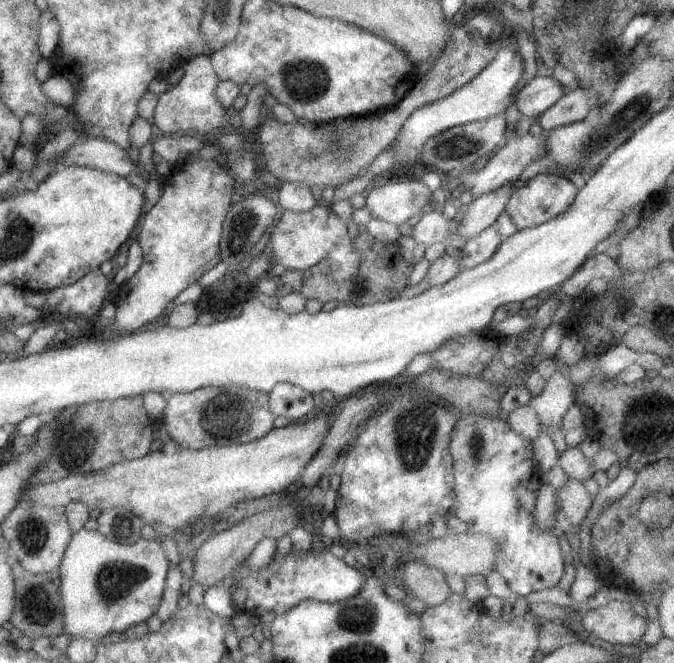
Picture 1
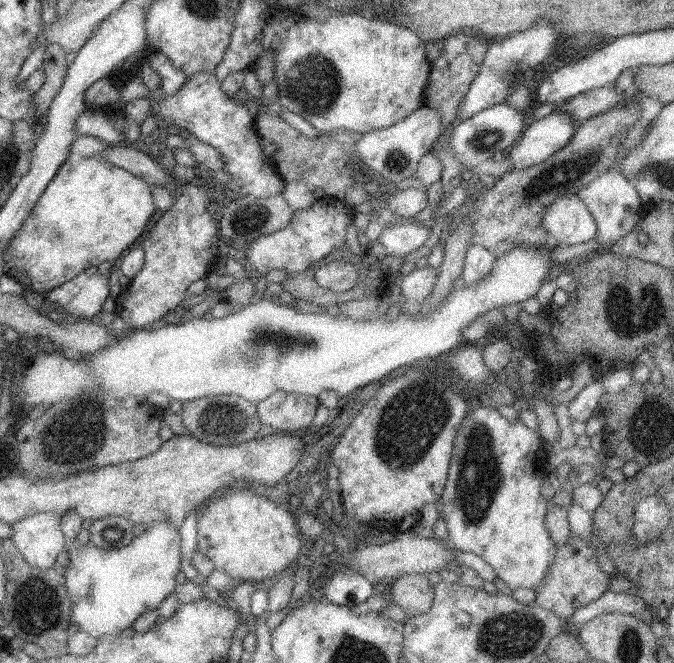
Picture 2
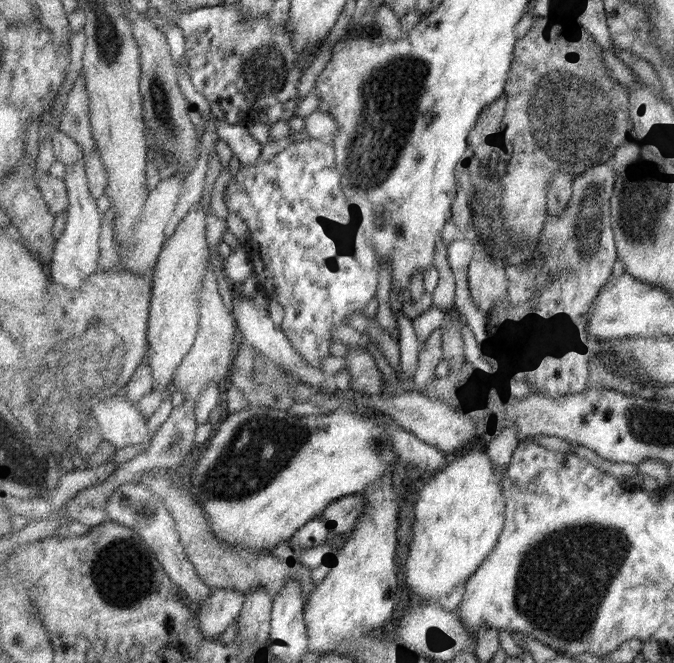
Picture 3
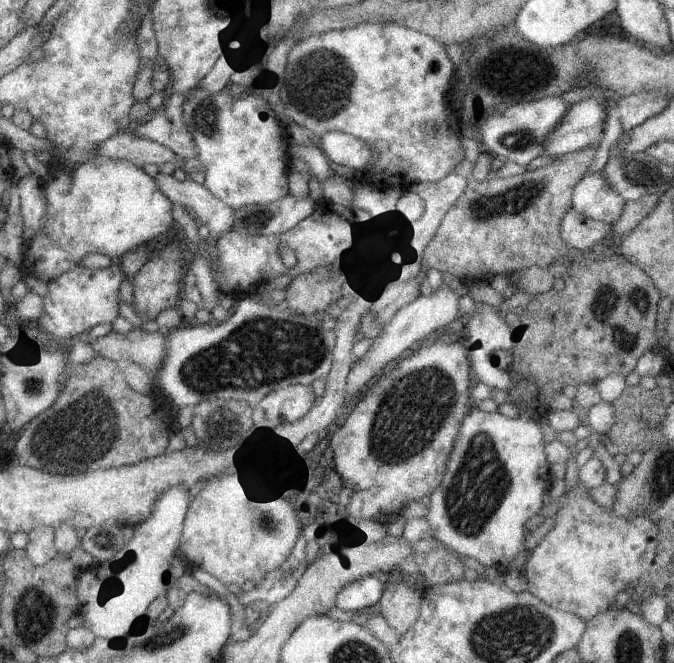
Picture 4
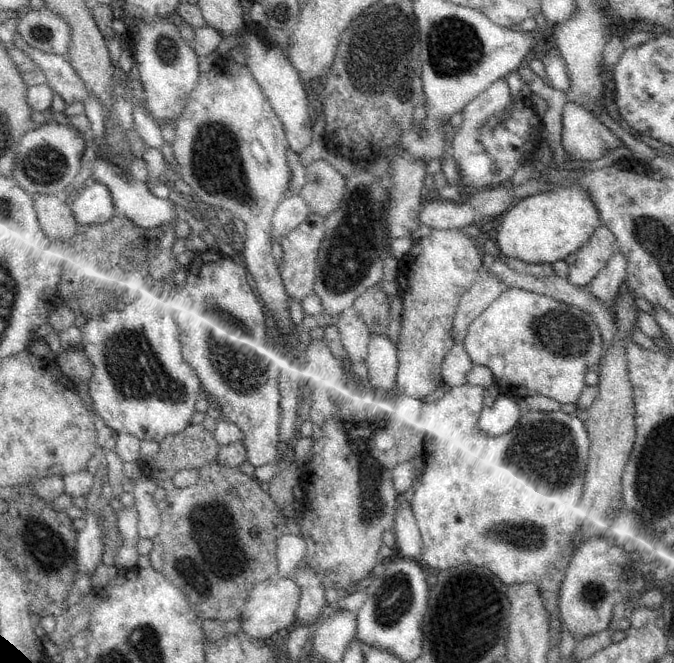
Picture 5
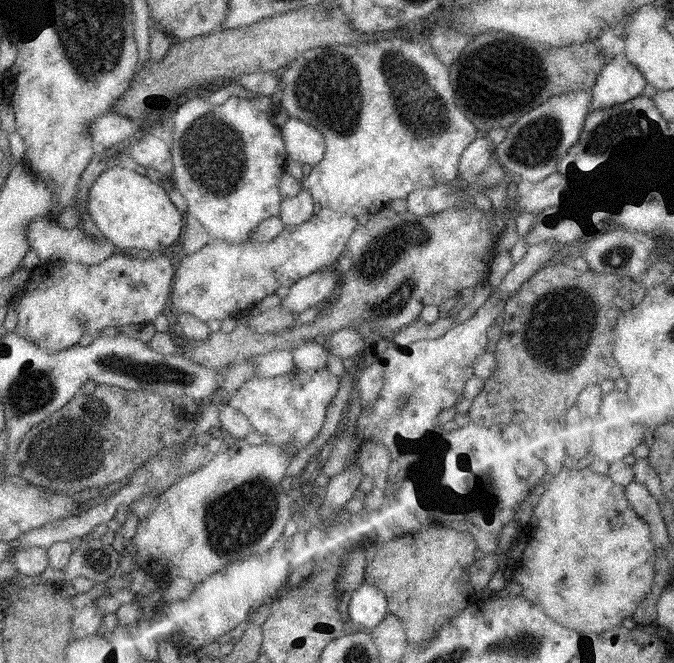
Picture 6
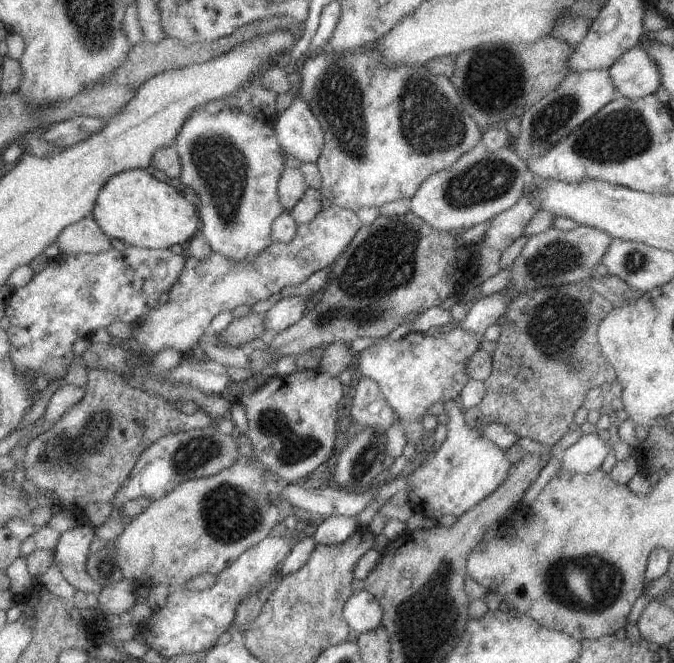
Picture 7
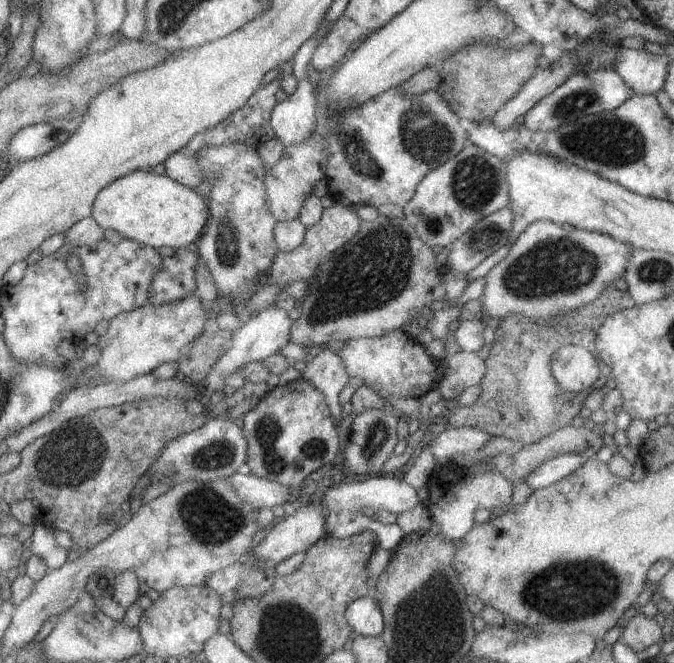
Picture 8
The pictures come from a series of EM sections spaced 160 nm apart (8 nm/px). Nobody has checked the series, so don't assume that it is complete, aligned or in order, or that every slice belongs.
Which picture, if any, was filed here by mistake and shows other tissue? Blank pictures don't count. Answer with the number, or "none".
3

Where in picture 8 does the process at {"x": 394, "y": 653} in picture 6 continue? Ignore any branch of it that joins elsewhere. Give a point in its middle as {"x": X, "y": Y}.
{"x": 372, "y": 657}

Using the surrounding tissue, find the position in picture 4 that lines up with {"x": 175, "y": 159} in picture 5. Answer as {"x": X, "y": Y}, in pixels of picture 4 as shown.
{"x": 279, "y": 556}

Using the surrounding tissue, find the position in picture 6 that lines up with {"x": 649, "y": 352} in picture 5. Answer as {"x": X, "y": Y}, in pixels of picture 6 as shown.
{"x": 180, "y": 54}

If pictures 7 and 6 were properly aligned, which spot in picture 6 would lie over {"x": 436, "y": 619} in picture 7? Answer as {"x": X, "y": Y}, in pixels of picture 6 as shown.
{"x": 441, "y": 617}

